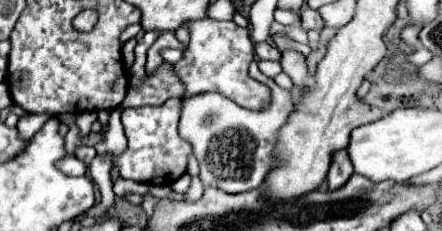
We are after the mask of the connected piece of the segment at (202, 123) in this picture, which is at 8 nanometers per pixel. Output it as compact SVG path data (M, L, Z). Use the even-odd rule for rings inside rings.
M256 61L250 65L250 77L266 83L272 91L270 105L264 111L244 109L220 93L202 93L184 99L180 135L192 143L194 155L200 161L200 179L206 187L218 187L226 193L258 189L268 177L268 171L278 163L278 131L288 121L288 115L294 113L294 101L290 91L280 89L274 79L260 73Z

